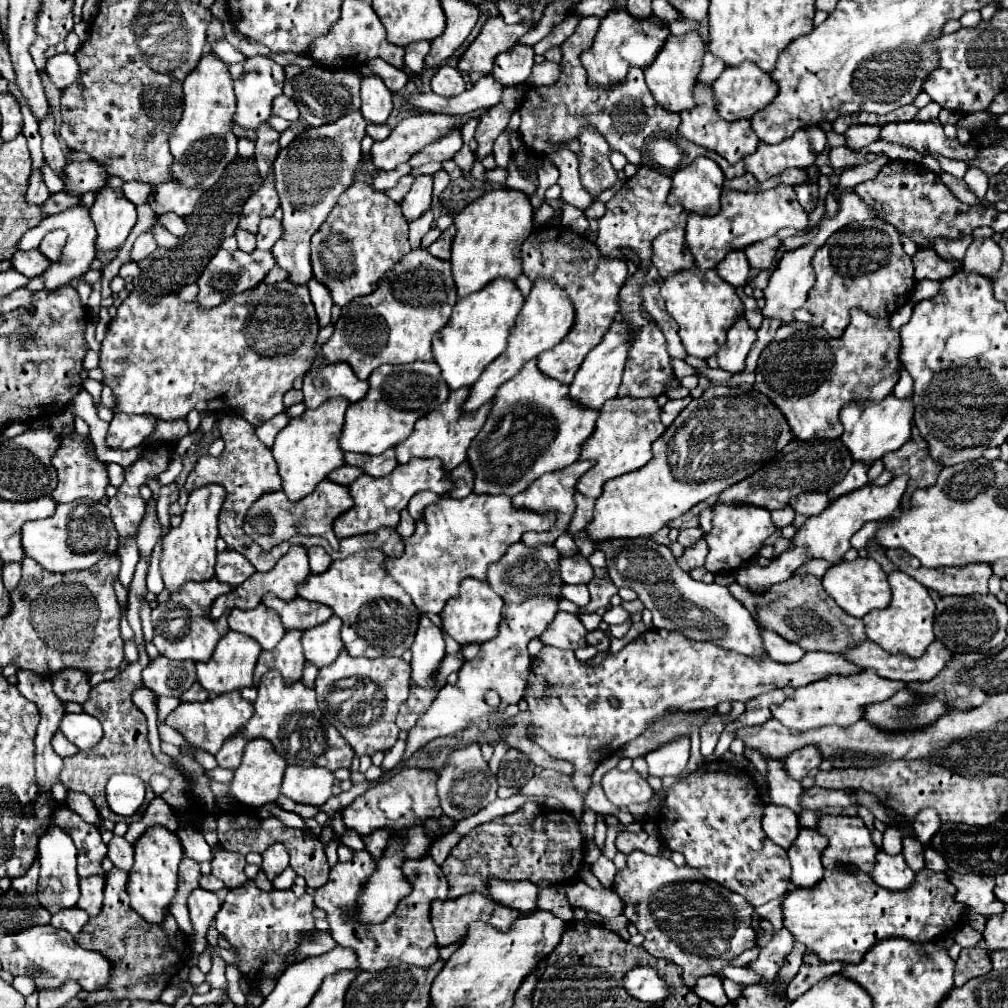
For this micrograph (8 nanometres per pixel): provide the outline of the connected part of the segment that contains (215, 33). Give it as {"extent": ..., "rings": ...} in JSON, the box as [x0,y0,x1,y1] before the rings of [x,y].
{"extent":[207,18,225,42],"rings":[[[213,18],[213,22],[209,24],[209,30],[207,30],[207,40],[213,42],[213,40],[223,40],[225,38],[225,32],[223,32],[223,26],[217,18]]]}

